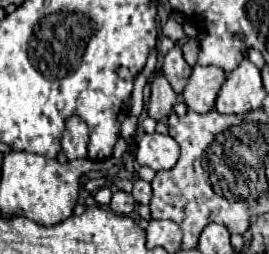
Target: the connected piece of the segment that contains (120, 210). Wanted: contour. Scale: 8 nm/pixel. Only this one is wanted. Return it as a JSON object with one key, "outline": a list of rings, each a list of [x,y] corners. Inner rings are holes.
{"outline":[[[117,190],[115,194],[113,194],[113,198],[111,198],[111,210],[115,212],[115,214],[131,214],[133,212],[133,208],[135,208],[135,200],[133,200],[133,196],[131,194],[127,194],[127,192],[123,192],[123,190]]]}

